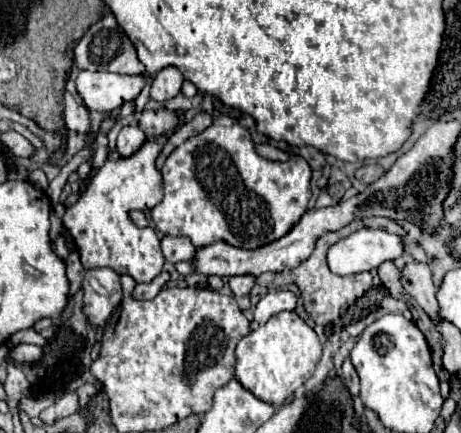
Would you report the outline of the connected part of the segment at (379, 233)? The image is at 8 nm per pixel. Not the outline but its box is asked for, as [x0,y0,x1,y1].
[328,229,402,275]

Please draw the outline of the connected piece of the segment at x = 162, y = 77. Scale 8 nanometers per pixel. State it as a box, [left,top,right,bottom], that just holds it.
[150,67,184,103]

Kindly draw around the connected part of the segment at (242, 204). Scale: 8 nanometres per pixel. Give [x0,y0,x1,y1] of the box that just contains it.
[152,115,310,249]

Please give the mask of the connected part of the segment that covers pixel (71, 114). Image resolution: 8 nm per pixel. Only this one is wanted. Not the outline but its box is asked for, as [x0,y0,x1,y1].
[64,91,90,133]

